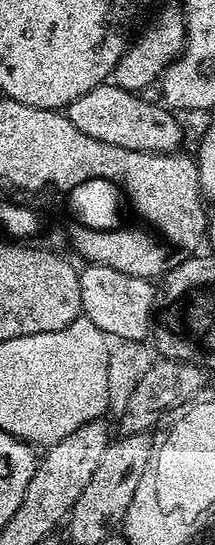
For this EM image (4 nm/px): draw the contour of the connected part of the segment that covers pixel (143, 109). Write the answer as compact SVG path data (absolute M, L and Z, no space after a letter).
M103 83L88 91L88 95L80 95L80 99L66 106L64 112L72 124L80 127L84 135L92 135L92 139L112 143L116 147L128 147L128 151L175 152L182 141L182 125L174 118L177 116L165 104L153 105L144 98L113 83Z

